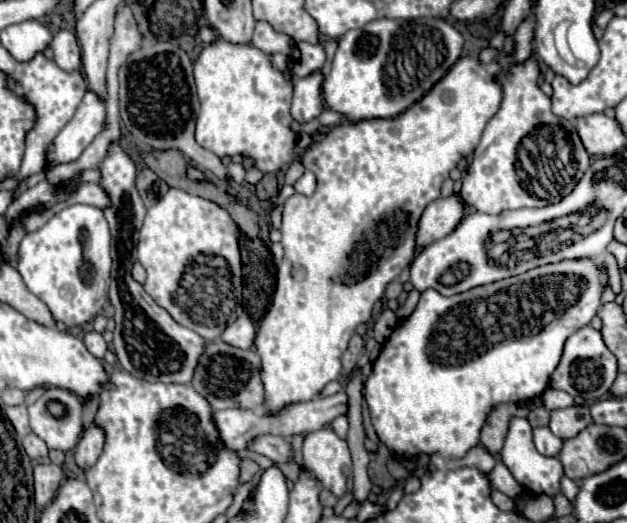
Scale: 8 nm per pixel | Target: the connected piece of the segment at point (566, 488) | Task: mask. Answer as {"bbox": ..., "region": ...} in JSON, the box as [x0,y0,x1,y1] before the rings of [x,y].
{"bbox":[561,477,579,503],"region":[[[563,477],[563,479],[561,479],[561,491],[563,491],[563,495],[573,503],[575,497],[577,497],[577,493],[579,493],[579,485],[577,485],[575,481],[571,481],[569,477]]]}

